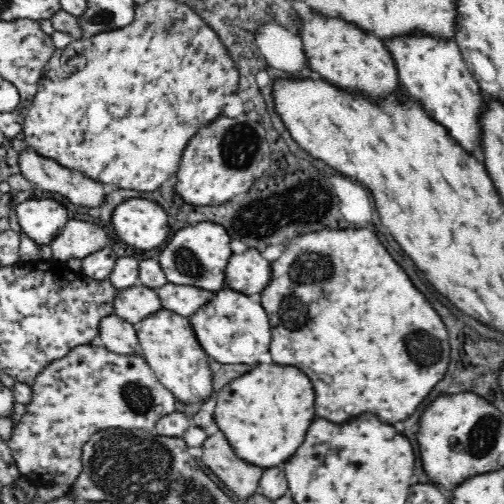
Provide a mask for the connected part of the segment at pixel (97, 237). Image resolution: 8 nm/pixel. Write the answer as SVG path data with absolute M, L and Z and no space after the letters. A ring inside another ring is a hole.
M70 219L57 238L49 244L52 249L51 259L64 263L72 258L84 260L102 250L108 242L110 239L102 228L98 228L98 224Z

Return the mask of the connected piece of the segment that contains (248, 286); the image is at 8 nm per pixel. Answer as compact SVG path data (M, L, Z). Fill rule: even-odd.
M252 249L233 255L226 268L227 288L258 298L273 282L273 262Z

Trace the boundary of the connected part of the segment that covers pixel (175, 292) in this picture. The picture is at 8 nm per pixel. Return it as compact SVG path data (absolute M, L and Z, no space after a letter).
M168 284L155 289L161 298L163 308L183 317L193 316L214 298L215 292L195 286Z

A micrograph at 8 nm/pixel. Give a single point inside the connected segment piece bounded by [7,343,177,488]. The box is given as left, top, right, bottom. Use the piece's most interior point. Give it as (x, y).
(93, 389)

